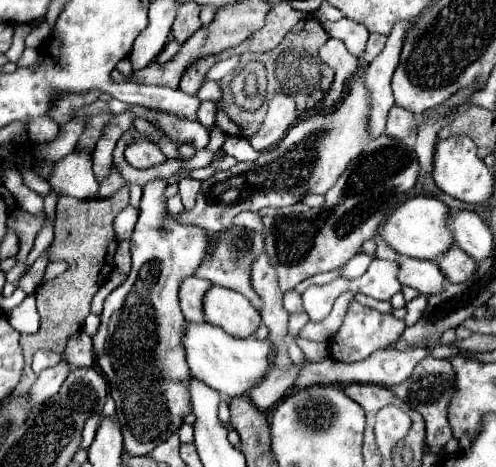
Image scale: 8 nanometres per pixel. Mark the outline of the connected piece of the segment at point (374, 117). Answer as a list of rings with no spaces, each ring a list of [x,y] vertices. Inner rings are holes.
[[[414,20],[408,24],[396,24],[390,32],[384,50],[370,62],[366,68],[366,84],[370,90],[370,138],[378,138],[384,132],[386,114],[394,106],[394,96],[390,90],[390,80],[400,56],[400,44],[404,42],[404,32],[412,26]]]

